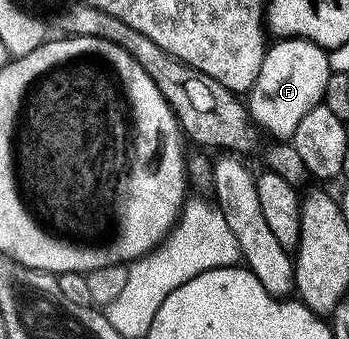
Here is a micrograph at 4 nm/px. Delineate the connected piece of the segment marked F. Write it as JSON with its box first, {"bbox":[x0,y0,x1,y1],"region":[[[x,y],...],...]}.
{"bbox":[247,37,331,141],"region":[[[300,37],[280,39],[274,44],[266,50],[259,77],[247,93],[247,110],[249,118],[266,136],[274,135],[274,140],[289,141],[303,117],[307,117],[307,113],[325,98],[331,74],[329,51]]]}

